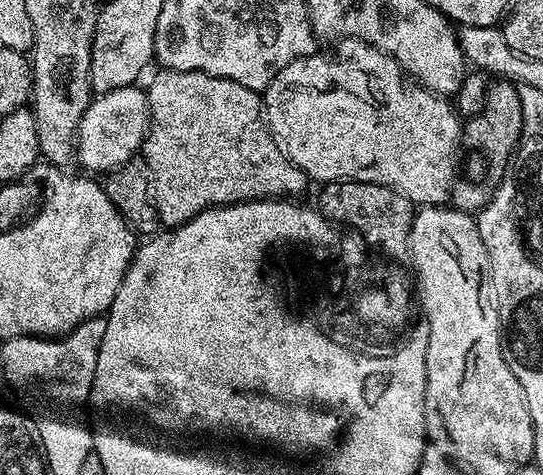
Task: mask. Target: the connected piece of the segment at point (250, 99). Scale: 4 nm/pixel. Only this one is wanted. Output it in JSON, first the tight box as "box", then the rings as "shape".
{"box":[141,68,309,228],"shape":[[[172,68],[159,70],[151,85],[146,85],[145,91],[151,111],[151,128],[143,141],[141,156],[151,171],[151,186],[160,225],[175,228],[197,218],[197,214],[206,208],[222,208],[225,204],[302,197],[299,195],[309,185],[309,177],[279,149],[271,137],[264,120],[260,93],[229,78]]]}

